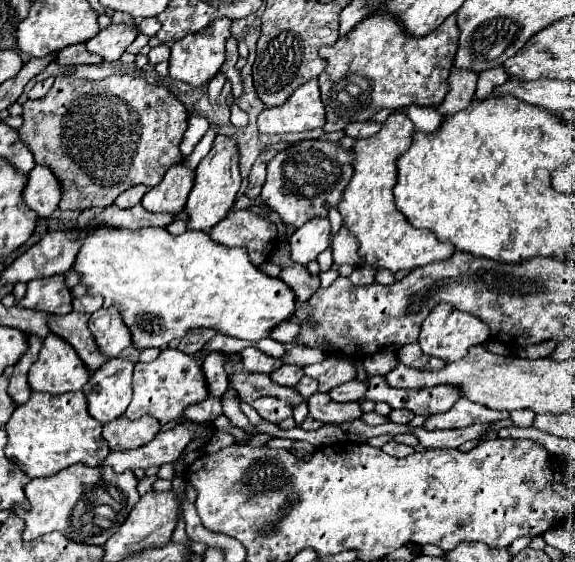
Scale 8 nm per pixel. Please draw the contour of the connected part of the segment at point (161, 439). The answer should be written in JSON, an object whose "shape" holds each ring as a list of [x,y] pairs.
{"shape":[[[180,424],[168,432],[160,432],[152,442],[138,450],[128,452],[110,452],[104,460],[106,466],[112,466],[114,472],[124,470],[136,470],[136,468],[150,468],[150,466],[162,466],[176,462],[188,442],[194,440],[194,432],[198,426],[194,424]]]}

